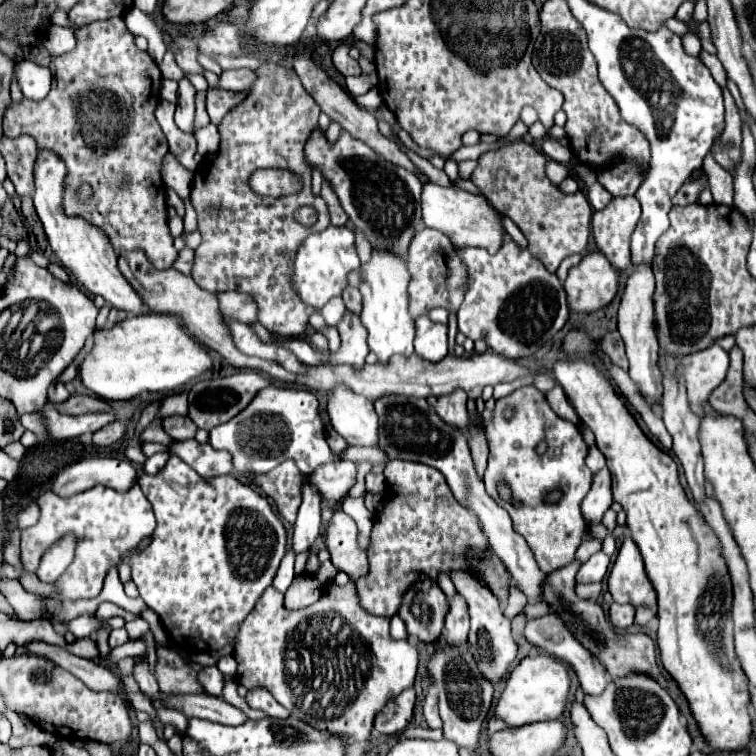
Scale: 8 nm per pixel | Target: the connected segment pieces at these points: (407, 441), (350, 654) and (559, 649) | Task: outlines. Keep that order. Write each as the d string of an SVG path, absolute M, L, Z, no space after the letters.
M383 395L383 397L375 399L373 405L375 405L375 413L379 417L379 441L377 441L377 447L387 457L383 463L377 463L373 467L373 473L381 473L385 469L385 463L391 461L391 459L417 461L417 463L425 463L429 467L439 469L445 475L447 485L451 487L455 499L463 507L467 507L469 511L473 511L479 517L481 527L483 527L483 531L485 531L485 535L489 539L489 545L491 545L493 553L507 565L507 569L511 571L511 577L519 585L519 589L527 597L539 597L541 595L541 581L545 579L545 575L537 567L527 541L523 537L519 537L519 533L513 531L509 513L503 507L499 507L487 495L483 479L475 471L465 433L461 429L453 427L453 425L447 425L435 413L435 409L431 409L427 399L421 399L421 397Z
M349 581L343 587L329 585L323 589L323 597L301 611L287 611L283 607L283 595L269 587L259 597L255 609L243 621L233 657L237 661L237 681L247 691L255 687L267 689L283 707L291 709L291 715L315 725L321 731L343 737L347 745L365 743L373 729L375 713L403 689L413 687L419 653L407 639L395 641L389 637L389 619L367 613L357 601L355 583Z
M545 615L545 617L539 617L535 621L529 621L527 627L525 627L525 637L535 647L539 647L539 649L555 655L557 659L569 663L573 667L573 671L577 673L581 689L583 689L585 695L593 695L595 697L595 695L603 693L603 689L607 687L609 679L607 679L607 671L601 665L601 661L597 657L593 657L591 653L587 653L587 649L583 649L583 645L579 645L579 641L575 641L571 631L563 625L563 621L557 615Z

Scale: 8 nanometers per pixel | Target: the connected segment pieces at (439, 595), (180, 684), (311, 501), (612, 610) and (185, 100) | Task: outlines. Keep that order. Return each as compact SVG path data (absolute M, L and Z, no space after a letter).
M421 581L415 591L409 589L405 593L401 609L399 609L399 617L405 621L407 633L415 635L423 643L435 643L439 639L439 635L443 631L443 625L445 625L445 615L447 615L447 597L431 581Z
M165 645L157 647L153 675L163 693L201 693L197 673L181 659L181 655Z
M305 483L303 485L303 501L301 501L301 507L297 513L293 541L291 541L291 549L297 555L303 551L309 551L313 541L319 535L321 503L323 503L323 499L317 495L317 489L313 489L311 483Z
M611 603L611 607L609 607L609 619L611 619L613 627L617 627L617 629L629 629L633 625L633 619L635 619L635 607L633 605Z
M181 79L175 123L185 133L193 133L193 119L195 119L195 87L187 79Z

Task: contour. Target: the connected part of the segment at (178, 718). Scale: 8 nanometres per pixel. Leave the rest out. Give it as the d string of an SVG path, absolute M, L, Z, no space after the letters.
M153 701L153 705L155 705L155 709L157 709L157 713L159 713L159 719L163 721L163 725L171 723L171 725L177 727L177 731L185 731L185 729L187 729L187 717L185 717L183 713L173 711L173 709L165 709L165 707L161 705L161 701Z

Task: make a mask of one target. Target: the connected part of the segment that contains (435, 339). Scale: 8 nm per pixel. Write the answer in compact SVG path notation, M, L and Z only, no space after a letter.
M429 315L415 319L415 353L427 361L441 361L447 355L447 325L433 323Z

